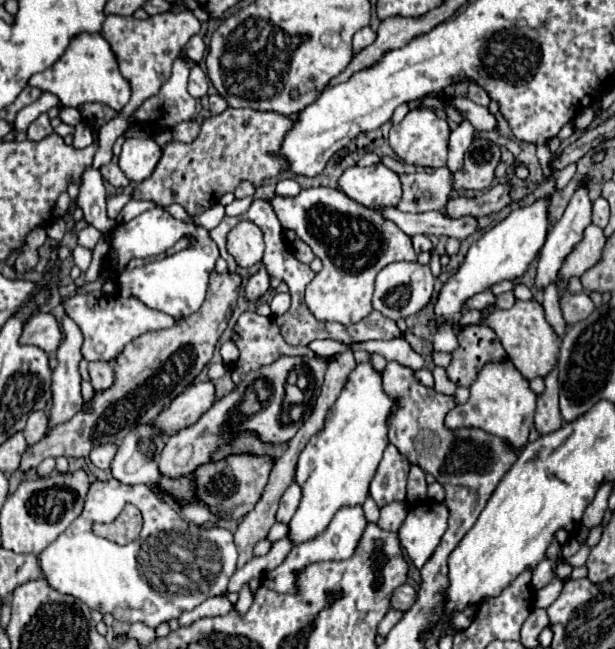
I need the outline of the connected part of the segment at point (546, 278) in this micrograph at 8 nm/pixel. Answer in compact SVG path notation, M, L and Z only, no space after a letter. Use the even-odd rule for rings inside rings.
M578 190L572 196L564 216L548 232L546 244L538 258L538 274L536 274L538 290L544 290L546 286L556 282L560 268L564 266L572 250L582 242L584 230L590 224L592 224L592 202L586 190Z

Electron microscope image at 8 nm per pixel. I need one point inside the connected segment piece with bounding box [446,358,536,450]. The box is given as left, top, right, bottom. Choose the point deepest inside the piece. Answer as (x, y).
(501, 402)

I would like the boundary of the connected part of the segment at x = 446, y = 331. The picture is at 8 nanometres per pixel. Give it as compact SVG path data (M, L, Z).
M440 324L434 334L434 350L438 352L454 352L458 348L456 332L448 324Z

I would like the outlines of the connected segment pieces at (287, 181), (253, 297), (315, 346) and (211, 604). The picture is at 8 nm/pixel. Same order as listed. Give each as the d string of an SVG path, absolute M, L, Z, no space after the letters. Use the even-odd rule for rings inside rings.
M284 178L276 184L276 194L280 194L280 196L298 196L300 190L302 188L294 178Z
M260 268L256 274L252 274L248 284L246 284L246 288L244 288L246 300L258 302L268 292L268 280L270 280L270 276L268 276L266 268Z
M312 340L312 342L308 344L308 348L310 348L314 354L318 354L318 356L328 356L328 358L334 356L334 354L338 354L338 352L348 350L346 344L334 342L334 340Z
M214 596L212 600L204 600L204 604L196 606L194 610L190 612L184 612L178 622L182 626L188 626L192 624L194 620L200 620L200 618L206 618L206 616L222 616L224 612L230 612L232 610L232 604L228 602L226 596Z

